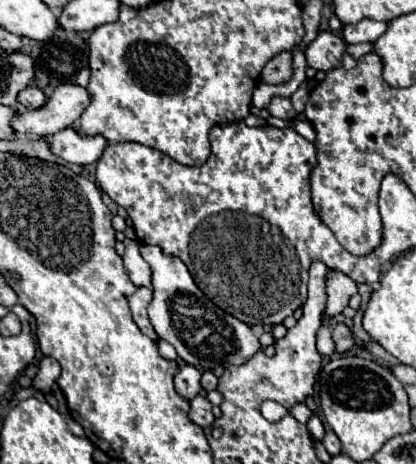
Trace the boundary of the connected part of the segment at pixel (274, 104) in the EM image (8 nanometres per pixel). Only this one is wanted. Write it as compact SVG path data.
M273 97L271 103L269 103L269 113L273 117L279 117L279 119L285 119L285 121L293 121L297 117L297 111L293 109L291 101L285 99L285 97Z

